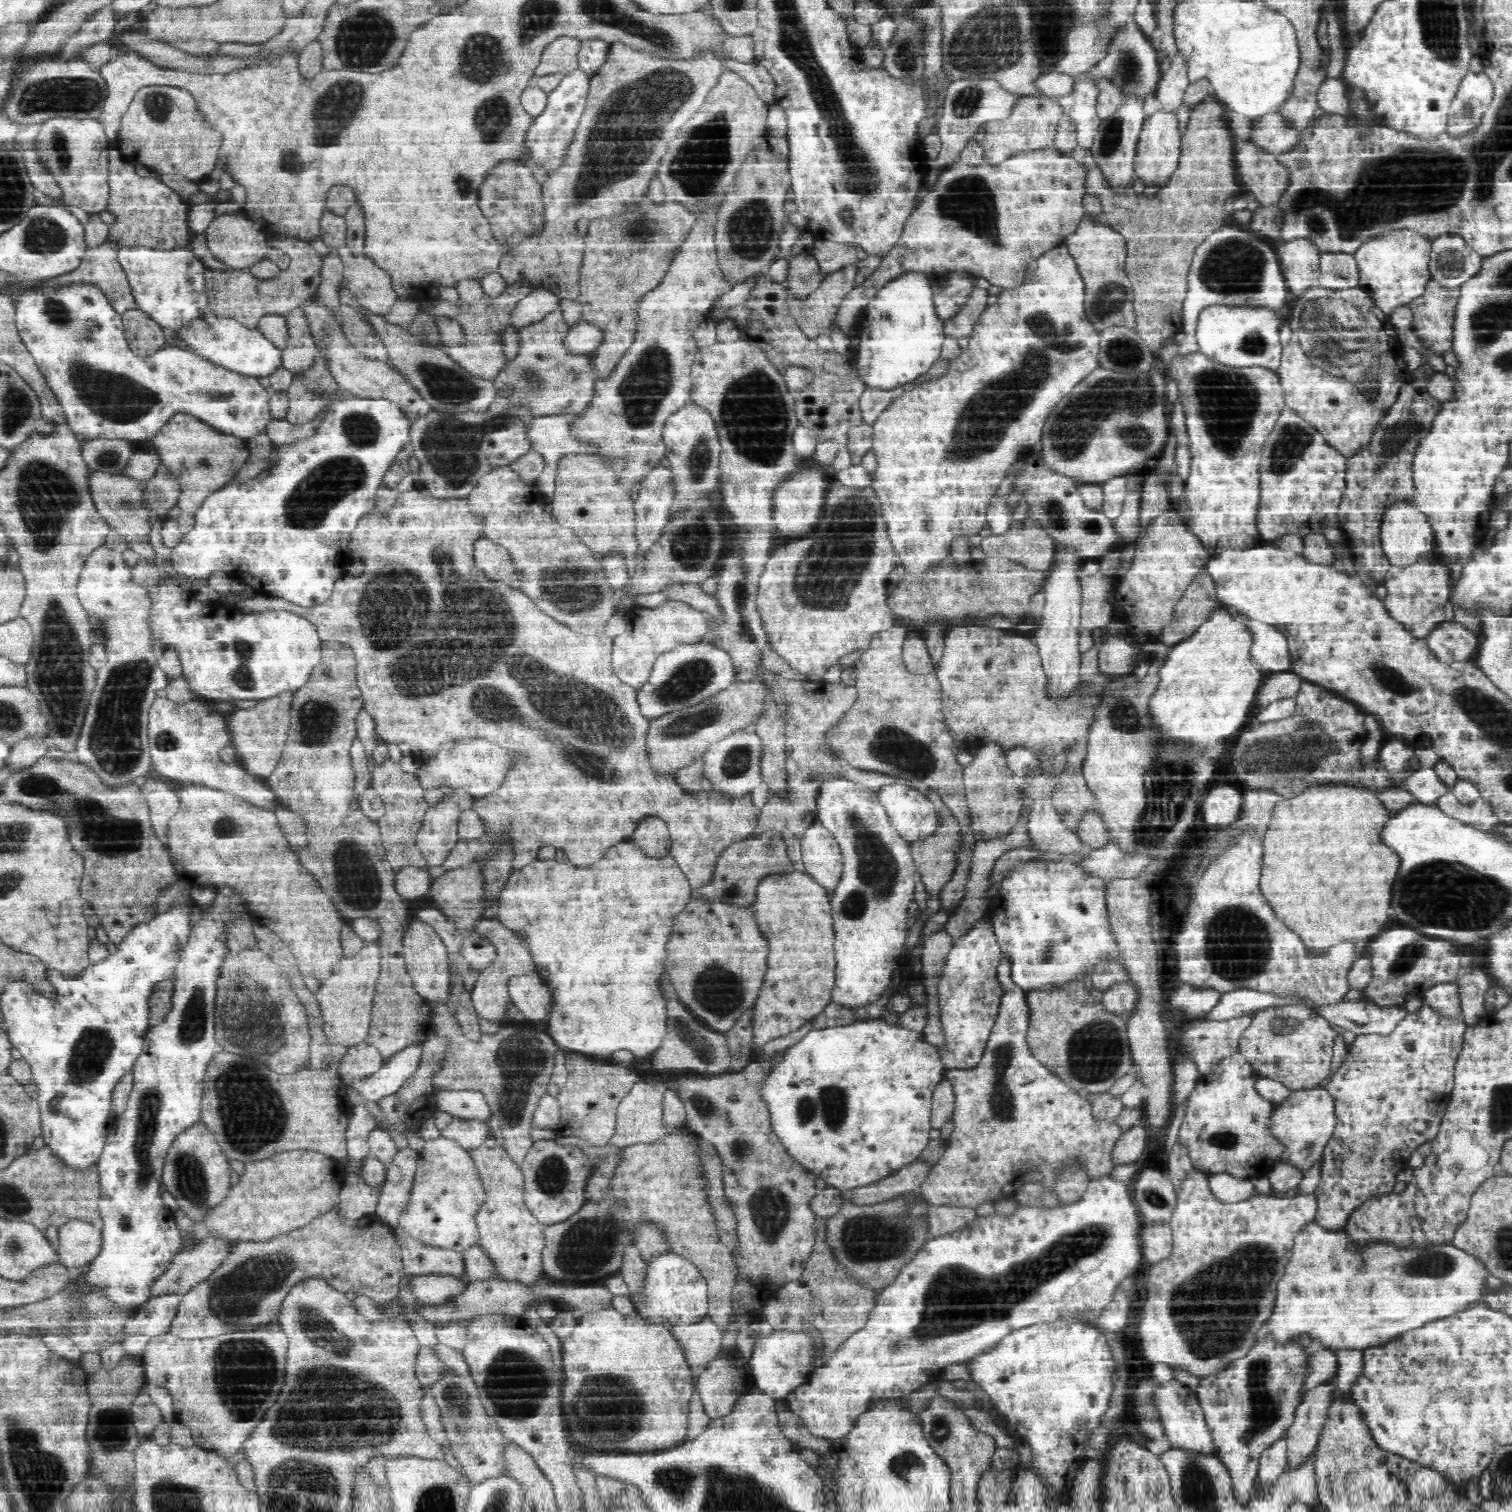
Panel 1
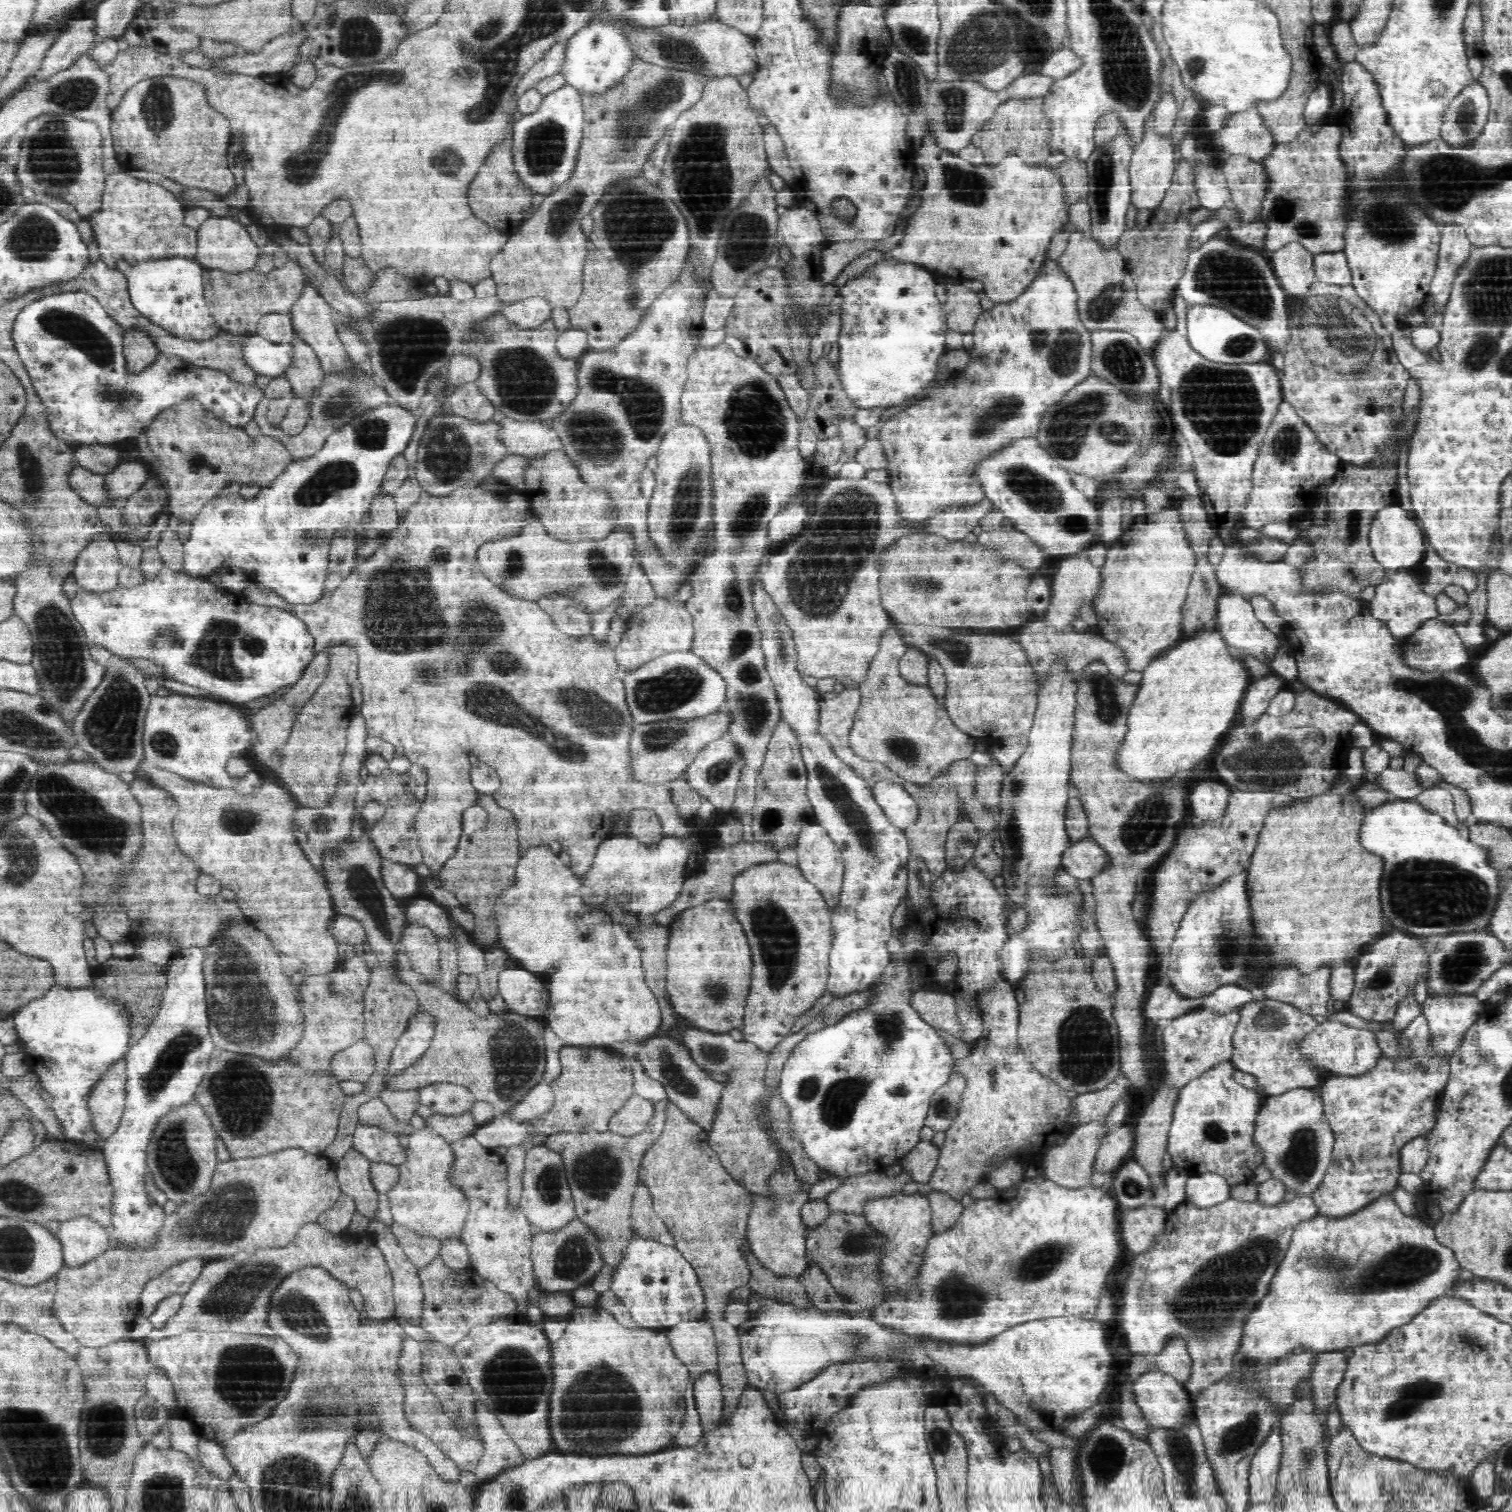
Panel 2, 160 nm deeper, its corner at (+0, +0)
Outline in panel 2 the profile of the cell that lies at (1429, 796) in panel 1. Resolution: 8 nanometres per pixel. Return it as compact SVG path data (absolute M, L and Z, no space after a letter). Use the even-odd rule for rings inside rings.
M1388 767L1379 778L1379 785L1392 796L1392 800L1410 800L1420 796L1426 789L1426 786L1420 784L1417 770L1407 772L1406 769L1394 770Z

